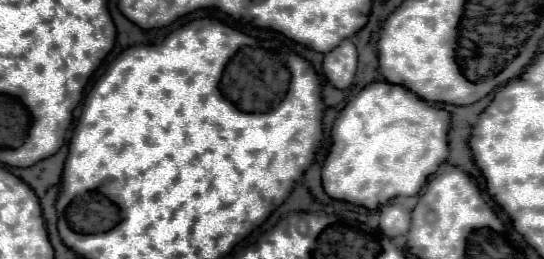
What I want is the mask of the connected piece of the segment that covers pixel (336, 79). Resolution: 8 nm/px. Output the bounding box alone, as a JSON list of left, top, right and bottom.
[324,40,358,88]

